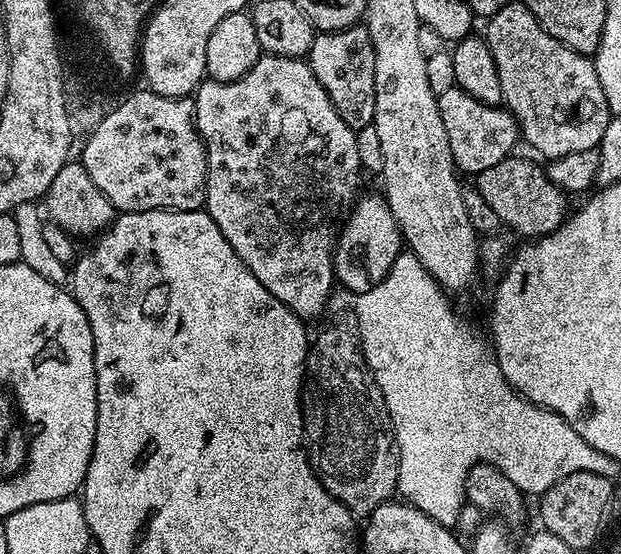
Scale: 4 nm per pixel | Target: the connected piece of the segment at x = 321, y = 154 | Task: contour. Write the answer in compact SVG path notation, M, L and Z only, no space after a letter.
M262 55L255 63L255 67L251 67L251 71L247 71L247 75L243 75L239 79L234 81L206 79L197 86L192 102L197 119L197 130L207 151L207 171L209 174L207 175L204 212L209 214L215 227L219 227L219 231L223 231L223 239L227 239L227 243L231 243L231 247L235 247L235 255L239 255L239 259L243 259L243 263L247 263L251 275L255 275L255 279L259 279L259 283L263 283L263 287L267 287L267 291L271 291L271 295L275 295L275 299L279 299L279 303L283 303L302 319L319 316L324 311L329 296L333 293L333 285L335 286L333 255L337 252L338 222L353 208L355 198L359 193L357 188L361 185L361 177L363 178L359 154L355 147L355 131L351 127L347 127L347 123L343 123L343 119L339 119L327 91L323 91L319 79L315 79L308 63L296 57Z

